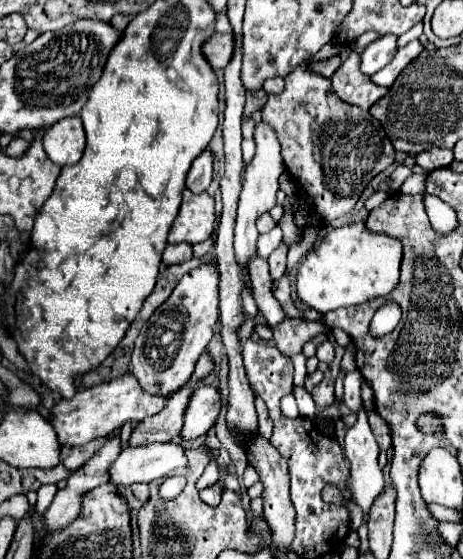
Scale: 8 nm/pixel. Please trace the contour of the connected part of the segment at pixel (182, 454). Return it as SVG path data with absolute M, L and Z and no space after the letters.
M150 443L148 447L126 447L110 467L110 481L114 485L132 485L132 483L150 483L152 479L166 477L174 469L186 465L186 449L180 443Z

